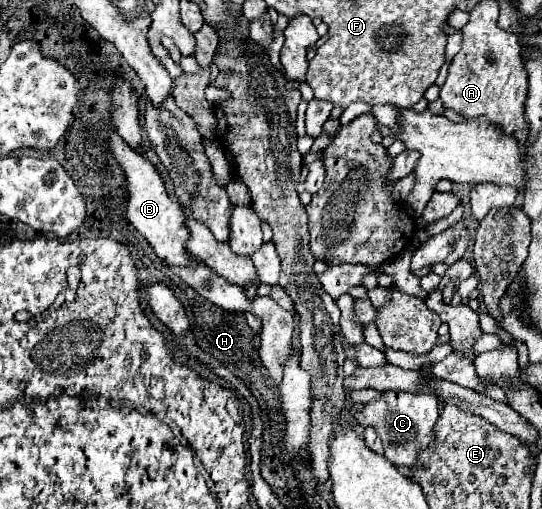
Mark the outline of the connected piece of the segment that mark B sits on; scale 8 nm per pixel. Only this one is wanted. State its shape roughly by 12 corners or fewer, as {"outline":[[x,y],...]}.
{"outline":[[119,134],[107,146],[127,180],[127,220],[175,266],[183,246],[179,202],[151,162]]}

